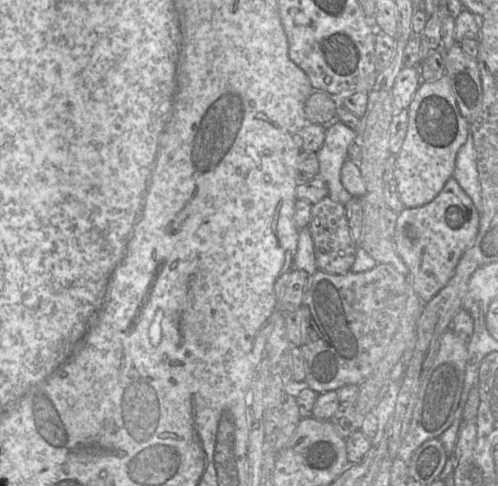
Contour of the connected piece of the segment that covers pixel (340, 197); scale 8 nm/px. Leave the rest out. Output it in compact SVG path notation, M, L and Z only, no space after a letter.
M339 120L326 129L324 143L316 153L319 161L319 177L328 186L328 197L333 201L346 204L354 197L341 182L341 169L348 160L348 147L355 142L358 133Z

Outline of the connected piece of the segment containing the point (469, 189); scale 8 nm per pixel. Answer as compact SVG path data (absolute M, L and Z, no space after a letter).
M470 133L467 141L461 146L457 153L452 178L459 183L462 189L472 199L479 212L481 212L482 198L477 168L477 153Z

